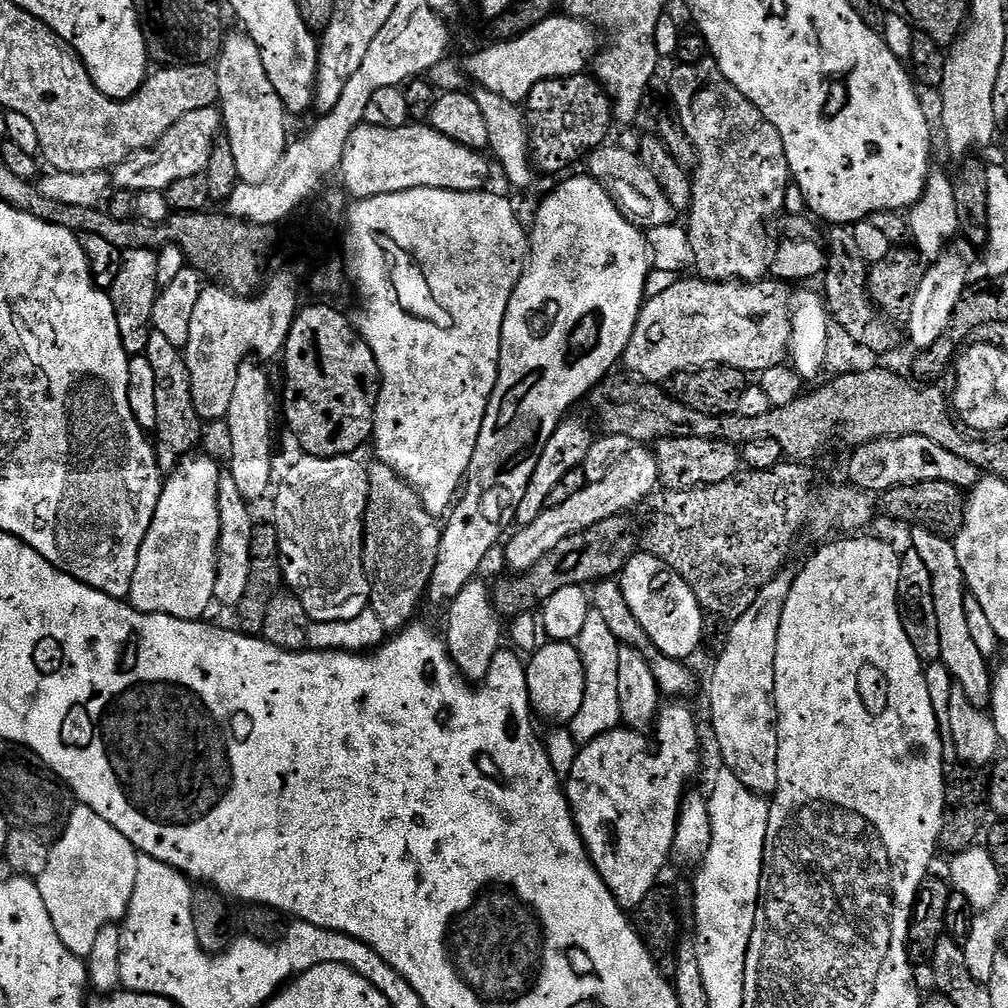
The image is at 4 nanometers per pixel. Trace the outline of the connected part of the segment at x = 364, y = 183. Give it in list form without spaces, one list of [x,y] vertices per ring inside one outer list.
[[[409,122],[403,128],[363,123],[346,142],[338,177],[344,183],[343,191],[356,200],[415,188],[478,192],[488,180],[489,157],[485,156],[477,149],[462,146],[454,138],[446,138],[446,134],[438,134],[427,122]]]

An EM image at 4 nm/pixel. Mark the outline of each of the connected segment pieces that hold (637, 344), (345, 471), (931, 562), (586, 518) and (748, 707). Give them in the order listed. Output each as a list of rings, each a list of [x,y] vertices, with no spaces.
[[[684,278],[673,279],[676,281],[674,281],[673,284],[669,286],[669,288],[664,288],[661,290],[661,292],[654,293],[653,296],[651,293],[651,295],[649,295],[647,299],[645,299],[643,306],[640,308],[640,313],[638,314],[638,322],[634,326],[634,332],[630,334],[630,340],[624,350],[624,355],[622,357],[623,367],[625,366],[628,367],[629,370],[632,371],[629,373],[631,373],[633,377],[639,378],[641,381],[644,382],[663,382],[671,378],[674,374],[678,374],[679,372],[687,372],[689,370],[699,370],[702,368],[711,368],[713,366],[719,366],[722,368],[736,368],[737,370],[745,374],[751,374],[751,372],[753,372],[753,374],[759,374],[765,372],[766,370],[770,370],[774,366],[778,366],[779,364],[785,363],[786,357],[789,355],[788,343],[790,342],[790,338],[792,337],[792,317],[790,315],[790,292],[787,292],[787,290],[784,289],[787,287],[785,287],[785,285],[781,283],[781,281],[775,278],[765,278],[759,282],[737,282],[734,280],[702,280],[699,278],[691,278],[692,280],[680,280],[680,279],[684,279]]]
[[[305,455],[284,476],[284,481],[275,489],[276,492],[276,541],[280,551],[280,574],[287,591],[298,598],[302,604],[302,610],[306,610],[309,621],[318,622],[346,622],[346,618],[358,618],[358,614],[369,611],[368,575],[364,569],[364,515],[368,509],[368,474],[365,465],[360,465],[352,456],[309,456]]]
[[[919,526],[913,527],[911,551],[922,558],[926,570],[930,570],[930,586],[934,594],[934,618],[938,618],[938,638],[940,639],[939,663],[956,679],[955,687],[974,706],[987,709],[991,705],[993,673],[988,672],[989,657],[978,650],[973,636],[970,634],[970,626],[966,622],[966,606],[964,598],[966,585],[962,566],[958,566],[958,554],[955,543],[951,539],[934,534],[930,530]]]
[[[632,447],[628,453],[618,458],[614,466],[610,467],[606,478],[593,484],[585,483],[584,488],[578,490],[574,498],[562,502],[562,506],[545,507],[544,512],[538,514],[538,518],[534,518],[534,522],[517,527],[512,541],[510,536],[503,545],[504,560],[513,568],[511,571],[516,574],[529,572],[538,562],[538,558],[550,554],[550,550],[554,550],[554,546],[558,546],[562,538],[570,538],[570,534],[578,534],[611,516],[627,513],[632,510],[628,508],[634,507],[635,504],[643,505],[657,491],[660,484],[656,453],[649,449],[647,452],[644,448],[647,447]]]
[[[781,570],[754,598],[750,610],[731,621],[724,648],[715,657],[712,681],[708,684],[708,708],[712,711],[712,732],[720,747],[723,767],[733,772],[752,792],[771,794],[778,786],[778,730],[776,729],[776,705],[774,703],[774,658],[778,650],[778,626],[782,622],[782,610],[786,598],[796,580],[796,572]]]

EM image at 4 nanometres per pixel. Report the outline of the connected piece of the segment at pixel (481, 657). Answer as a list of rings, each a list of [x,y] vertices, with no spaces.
[[[480,578],[469,580],[466,586],[462,586],[459,594],[447,605],[448,608],[448,632],[446,631],[446,643],[448,655],[456,663],[456,668],[469,682],[479,682],[486,678],[488,662],[493,656],[502,650],[500,644],[500,623],[493,604],[492,593],[489,585],[484,585]]]

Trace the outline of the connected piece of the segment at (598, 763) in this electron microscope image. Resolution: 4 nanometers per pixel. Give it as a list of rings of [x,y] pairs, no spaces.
[[[672,702],[669,708],[661,707],[658,713],[658,719],[654,724],[654,733],[656,732],[656,749],[651,752],[648,749],[647,735],[641,734],[639,731],[633,731],[627,726],[621,726],[612,732],[602,734],[598,738],[594,738],[588,744],[583,745],[579,749],[580,753],[576,756],[576,761],[572,764],[572,769],[568,772],[568,780],[566,776],[566,795],[568,805],[572,807],[572,817],[576,823],[576,829],[580,831],[580,837],[584,843],[584,849],[588,852],[588,857],[592,859],[592,864],[598,870],[598,874],[602,878],[602,882],[606,882],[606,886],[610,890],[610,894],[619,902],[621,908],[625,910],[635,910],[642,902],[642,898],[646,898],[646,894],[650,894],[650,890],[657,887],[660,871],[666,868],[669,863],[671,854],[671,842],[675,836],[675,826],[679,818],[680,804],[683,802],[686,793],[689,791],[688,783],[695,778],[700,772],[700,732],[696,729],[696,716],[687,708],[687,703]]]

